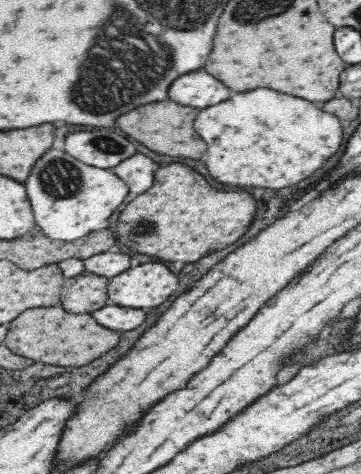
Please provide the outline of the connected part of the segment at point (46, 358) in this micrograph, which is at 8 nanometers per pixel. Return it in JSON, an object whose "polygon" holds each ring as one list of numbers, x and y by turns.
{"polygon":[[58,306,52,308,32,308,10,322,6,336,6,346,24,358,50,364,50,366,86,366,108,350,112,350,120,340,118,332,102,328,90,314,68,314]]}

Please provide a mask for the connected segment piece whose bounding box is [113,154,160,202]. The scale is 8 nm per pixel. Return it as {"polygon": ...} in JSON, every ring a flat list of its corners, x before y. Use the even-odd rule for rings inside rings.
{"polygon":[[136,154,114,168,113,173,118,174,118,177,130,188,130,196,126,198,126,202,132,202,132,198,136,198,138,194,152,188,154,174,158,168,160,166,144,154]]}

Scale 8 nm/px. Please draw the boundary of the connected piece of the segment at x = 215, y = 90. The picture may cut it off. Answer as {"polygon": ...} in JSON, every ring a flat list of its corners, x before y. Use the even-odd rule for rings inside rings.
{"polygon":[[198,69,176,78,168,90,168,98,182,106,208,108,226,102,230,98,230,90,206,69]]}

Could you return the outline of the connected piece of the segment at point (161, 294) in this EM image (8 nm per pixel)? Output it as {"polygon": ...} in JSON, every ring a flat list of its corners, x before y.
{"polygon":[[140,264,136,268,130,267,124,274,110,279,108,284,108,298,124,308,156,308,162,302,172,299,170,296,176,292,178,280,176,276,162,264]]}

